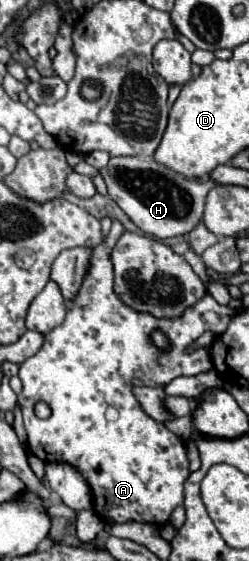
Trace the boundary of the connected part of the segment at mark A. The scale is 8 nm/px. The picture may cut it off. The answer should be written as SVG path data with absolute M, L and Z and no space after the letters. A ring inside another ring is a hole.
M113 220L111 232L103 238L99 246L91 250L83 284L71 300L63 324L45 334L45 344L41 346L41 350L19 366L23 392L17 398L23 410L29 450L43 462L65 462L83 472L93 490L93 508L101 518L109 522L151 522L159 526L169 522L171 512L179 504L183 504L183 484L189 478L189 458L185 444L171 430L157 430L157 422L151 420L143 410L117 410L117 420L107 420L105 412L109 406L117 406L115 402L121 402L121 394L131 394L135 386L163 387L179 376L197 376L201 372L209 372L213 368L209 352L205 348L187 352L187 348L205 330L225 332L233 310L229 306L217 304L215 298L209 298L211 294L189 306L183 316L177 318L155 318L149 312L137 312L123 304L123 300L119 300L113 290L111 262L111 250L123 232L123 224L119 220ZM155 328L163 330L169 336L169 352L161 352L149 342L149 334ZM37 402L45 402L51 406L51 416L47 420L39 420L35 416Z

